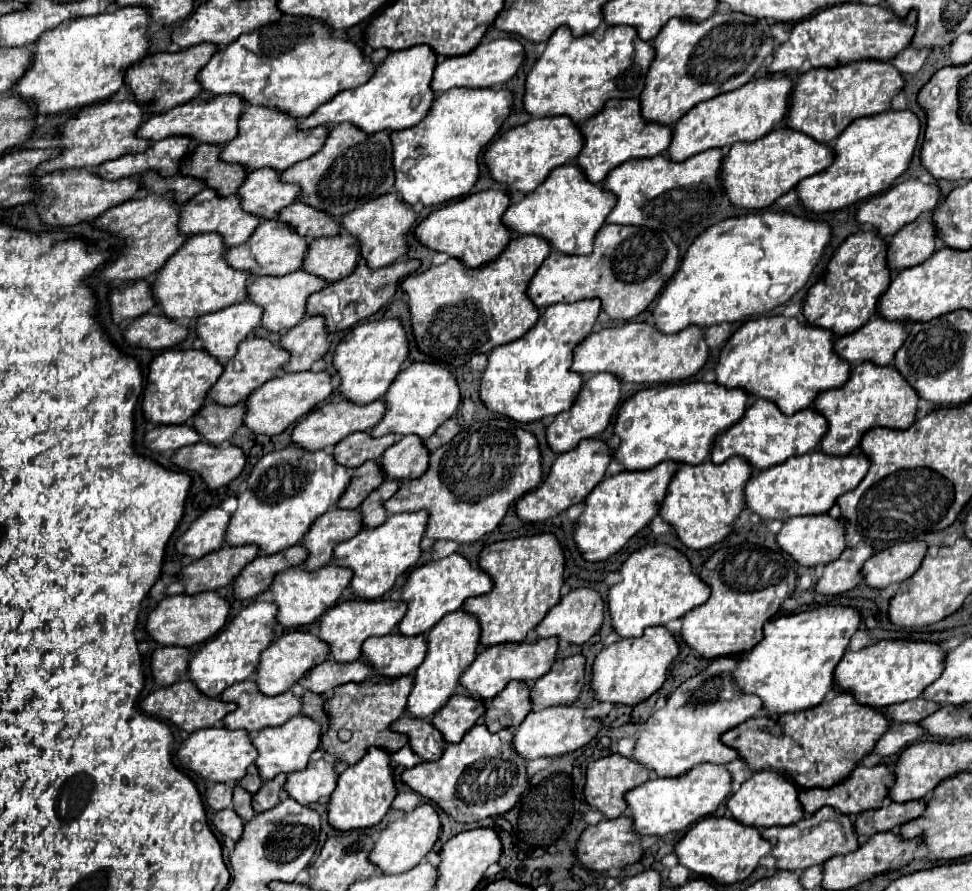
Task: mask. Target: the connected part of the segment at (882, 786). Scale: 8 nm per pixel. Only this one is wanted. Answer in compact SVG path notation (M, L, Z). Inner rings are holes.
M876 764L876 766L856 766L856 770L840 784L832 786L832 788L810 788L810 790L802 790L800 792L800 802L804 806L804 810L808 814L814 814L818 808L822 806L832 806L842 814L860 814L864 810L872 810L878 806L884 806L890 794L890 788L896 780L896 774L890 766L886 764Z

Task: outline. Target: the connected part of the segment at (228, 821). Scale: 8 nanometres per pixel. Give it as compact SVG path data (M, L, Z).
M226 808L226 810L216 812L216 816L214 816L214 826L216 826L222 834L226 834L226 836L230 836L234 842L238 842L238 840L242 838L242 832L244 832L246 822L244 822L232 808Z

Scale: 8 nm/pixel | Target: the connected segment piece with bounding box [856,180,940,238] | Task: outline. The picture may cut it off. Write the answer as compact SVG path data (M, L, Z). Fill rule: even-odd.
M906 180L888 188L880 196L874 196L868 202L864 202L856 212L856 220L860 224L872 224L874 230L880 232L882 238L892 238L900 228L914 222L918 216L932 212L932 208L936 208L938 202L940 202L940 188L936 184L922 184L920 180Z

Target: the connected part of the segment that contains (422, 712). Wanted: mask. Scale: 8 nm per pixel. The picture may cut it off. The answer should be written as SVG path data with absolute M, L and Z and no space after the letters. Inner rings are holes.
M466 610L452 612L444 616L430 632L428 632L428 654L426 660L418 666L414 676L414 688L408 696L408 712L412 716L432 718L442 704L450 700L450 696L458 690L460 678L464 670L476 660L478 656L478 644L480 644L480 622L474 618L474 614L468 614Z

